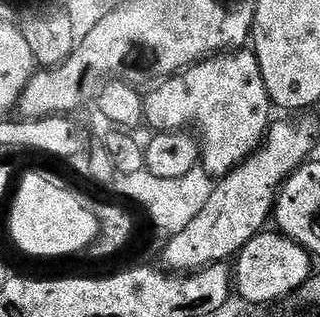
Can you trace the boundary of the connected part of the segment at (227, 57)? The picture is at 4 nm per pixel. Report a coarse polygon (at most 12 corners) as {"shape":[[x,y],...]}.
{"shape":[[216,53],[142,97],[158,133],[189,124],[203,167],[230,174],[273,105],[256,54]]}

